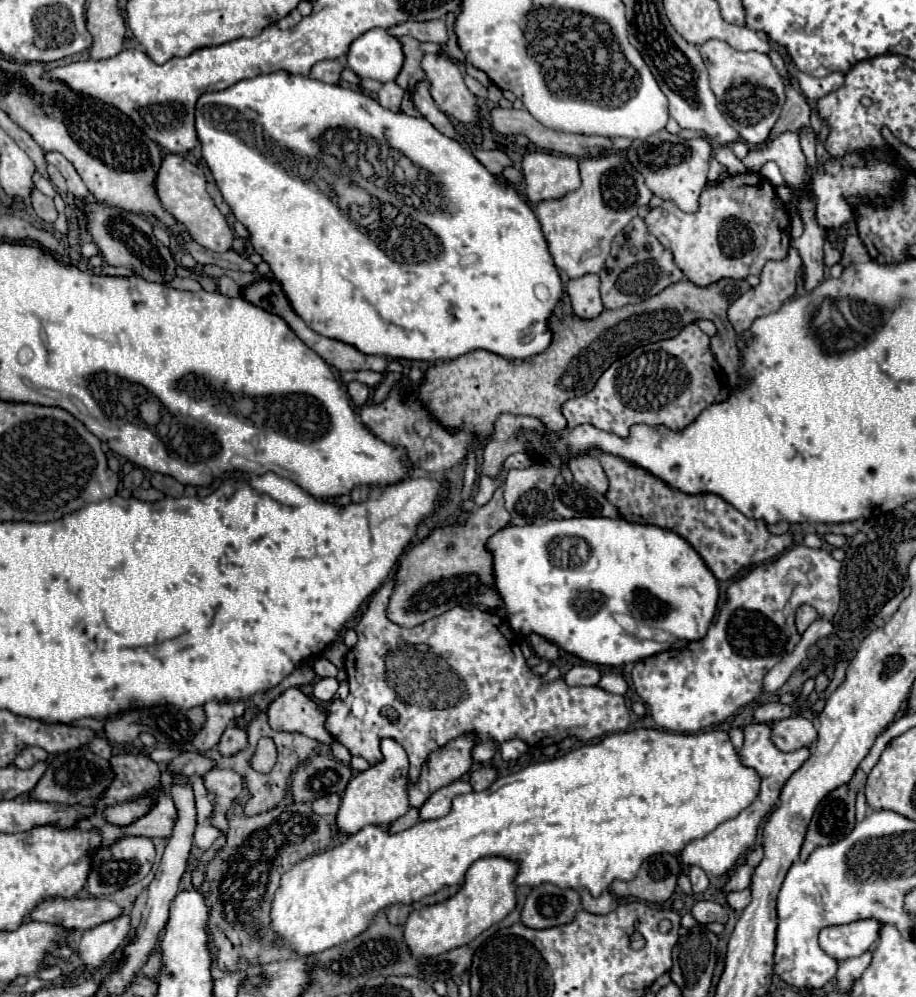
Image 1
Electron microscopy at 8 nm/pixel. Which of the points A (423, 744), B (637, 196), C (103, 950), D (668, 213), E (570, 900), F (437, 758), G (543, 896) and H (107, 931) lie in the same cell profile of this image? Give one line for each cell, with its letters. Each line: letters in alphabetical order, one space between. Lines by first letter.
A
B
C H
D
E G
F

